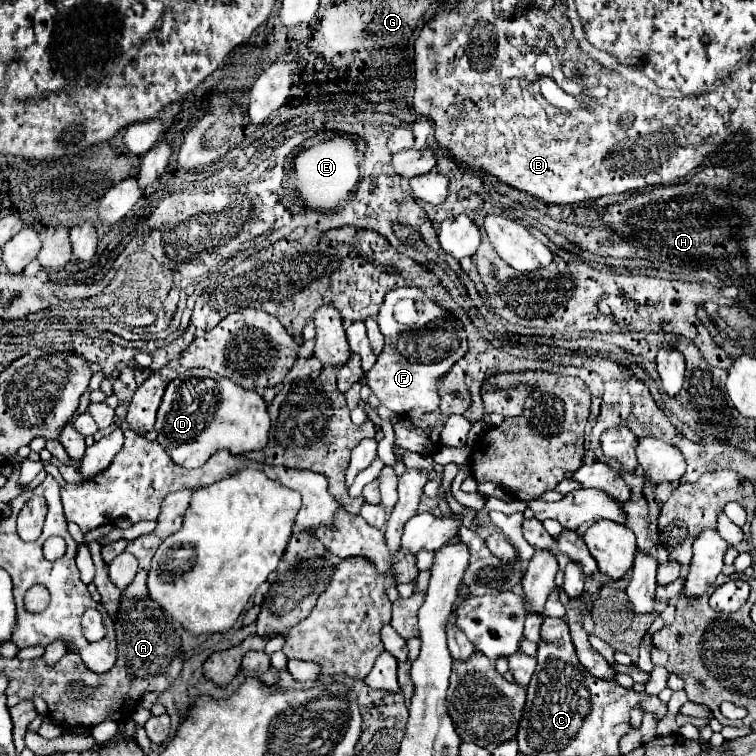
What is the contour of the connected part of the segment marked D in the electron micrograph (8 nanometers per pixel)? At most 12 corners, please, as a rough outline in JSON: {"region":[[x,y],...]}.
{"region":[[194,368],[168,384],[154,430],[174,464],[262,450],[256,390]]}

